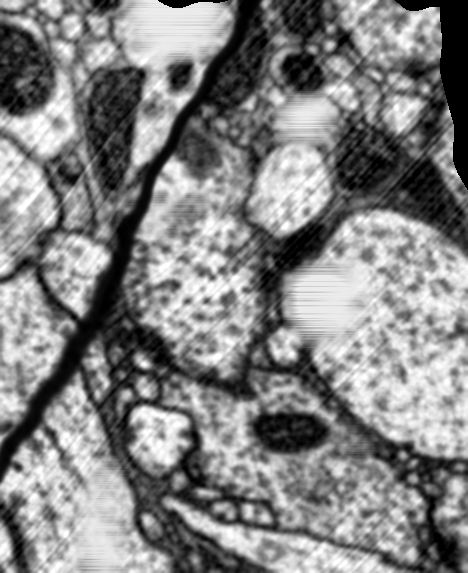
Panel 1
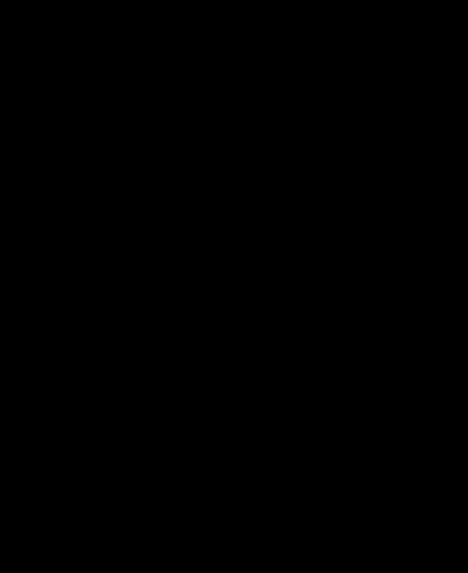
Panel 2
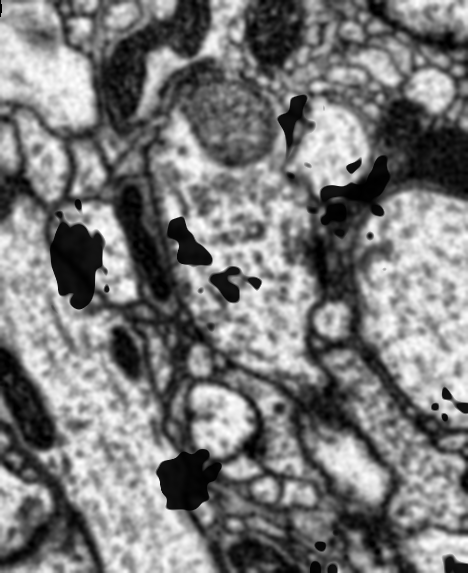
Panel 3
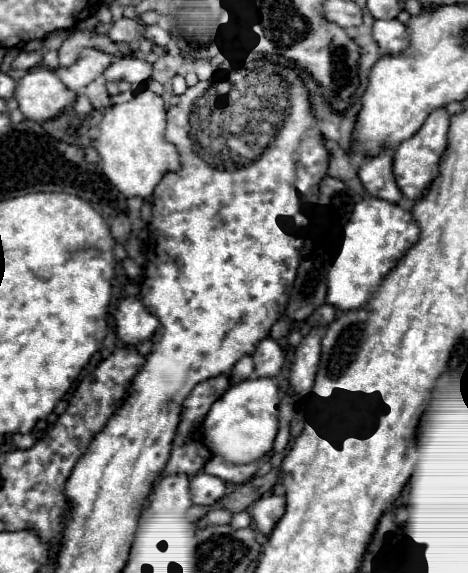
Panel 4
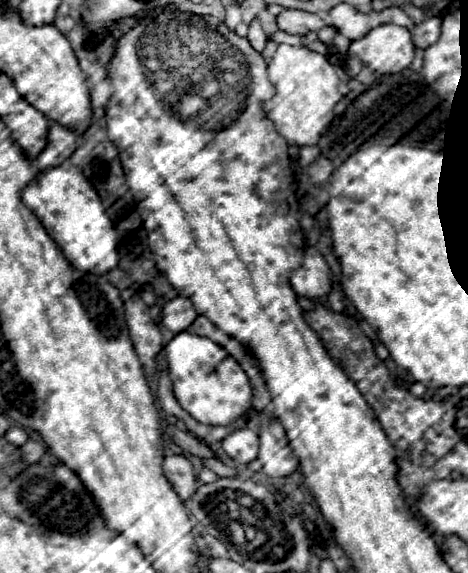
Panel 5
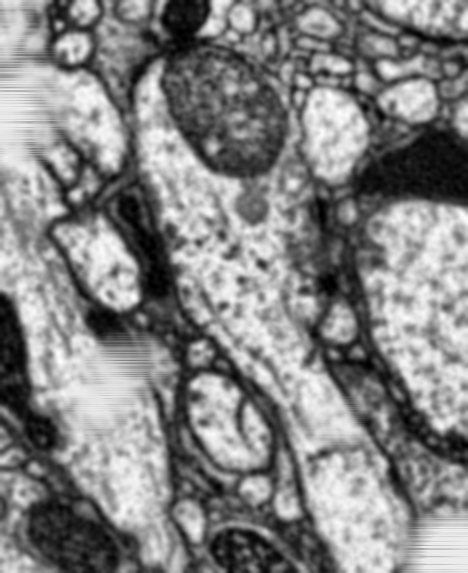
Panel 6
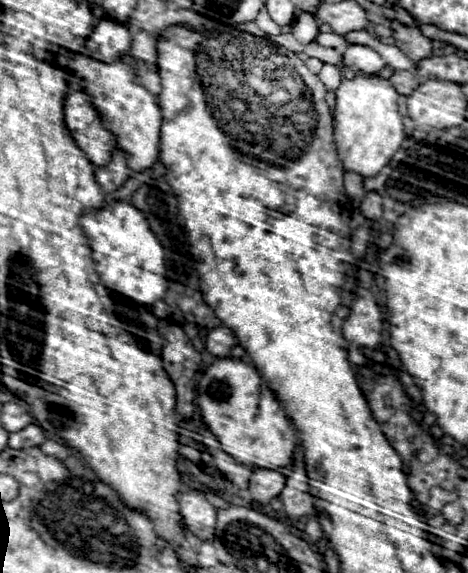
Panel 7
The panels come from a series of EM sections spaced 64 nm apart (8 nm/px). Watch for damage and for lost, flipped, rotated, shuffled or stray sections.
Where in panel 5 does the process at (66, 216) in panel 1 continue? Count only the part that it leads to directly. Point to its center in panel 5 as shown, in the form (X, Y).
(63, 143)

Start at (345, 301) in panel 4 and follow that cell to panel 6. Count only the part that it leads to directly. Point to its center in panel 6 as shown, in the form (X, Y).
(108, 274)

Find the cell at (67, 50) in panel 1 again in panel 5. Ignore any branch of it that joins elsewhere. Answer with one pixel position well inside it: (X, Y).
(39, 7)

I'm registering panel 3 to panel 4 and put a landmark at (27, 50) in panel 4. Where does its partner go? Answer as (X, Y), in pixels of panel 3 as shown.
(440, 50)

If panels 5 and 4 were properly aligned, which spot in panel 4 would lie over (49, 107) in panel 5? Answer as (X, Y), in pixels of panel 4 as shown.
(387, 143)

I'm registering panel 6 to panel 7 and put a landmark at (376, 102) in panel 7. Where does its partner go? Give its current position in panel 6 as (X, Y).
(344, 103)

